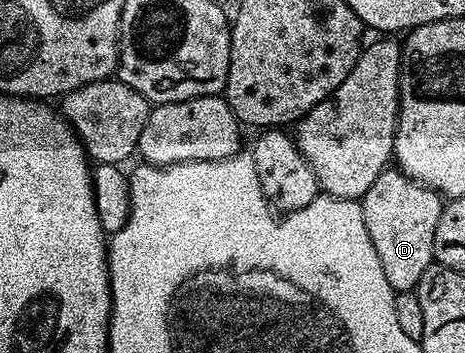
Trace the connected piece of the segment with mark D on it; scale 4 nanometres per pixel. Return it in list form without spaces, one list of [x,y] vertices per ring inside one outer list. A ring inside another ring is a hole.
[[[386,167],[360,198],[365,226],[379,255],[379,263],[383,263],[383,275],[387,275],[387,283],[391,283],[397,293],[416,290],[423,271],[433,261],[433,235],[421,225],[400,225],[393,217],[429,217],[429,221],[435,223],[441,209],[433,206],[432,196],[429,186],[408,177],[400,168]]]

